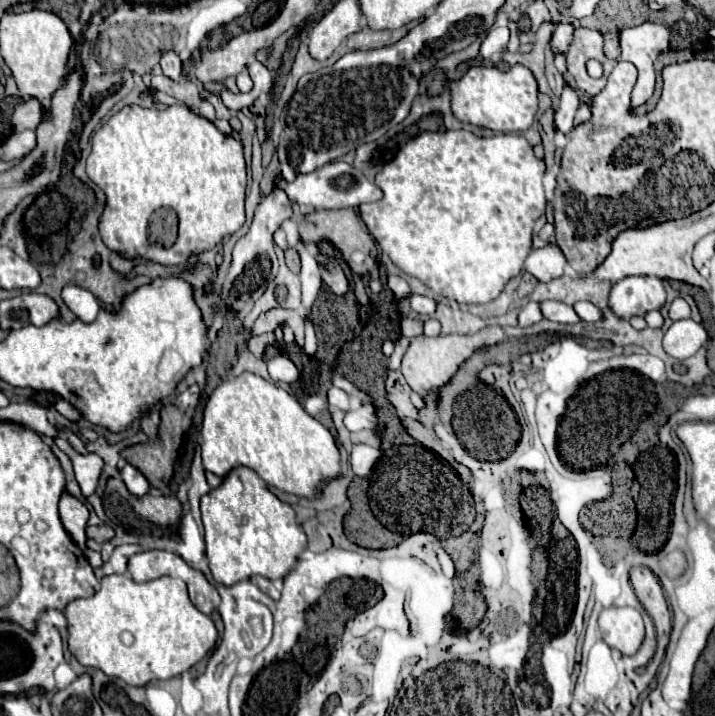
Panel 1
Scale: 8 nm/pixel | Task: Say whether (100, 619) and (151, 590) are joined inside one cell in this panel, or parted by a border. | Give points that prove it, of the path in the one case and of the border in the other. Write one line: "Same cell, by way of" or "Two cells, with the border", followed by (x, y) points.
Same cell, by way of (120, 614), (147, 610)

